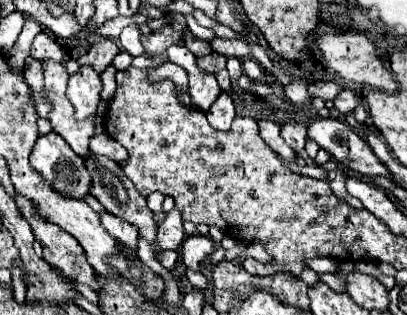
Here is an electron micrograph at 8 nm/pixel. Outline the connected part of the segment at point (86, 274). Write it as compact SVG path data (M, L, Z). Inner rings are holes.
M18 195L16 205L22 211L24 219L32 225L36 239L40 239L44 247L42 257L54 267L58 267L66 277L96 289L96 271L92 269L92 265L88 265L84 257L84 249L80 249L80 243L58 225L42 219L26 197Z

